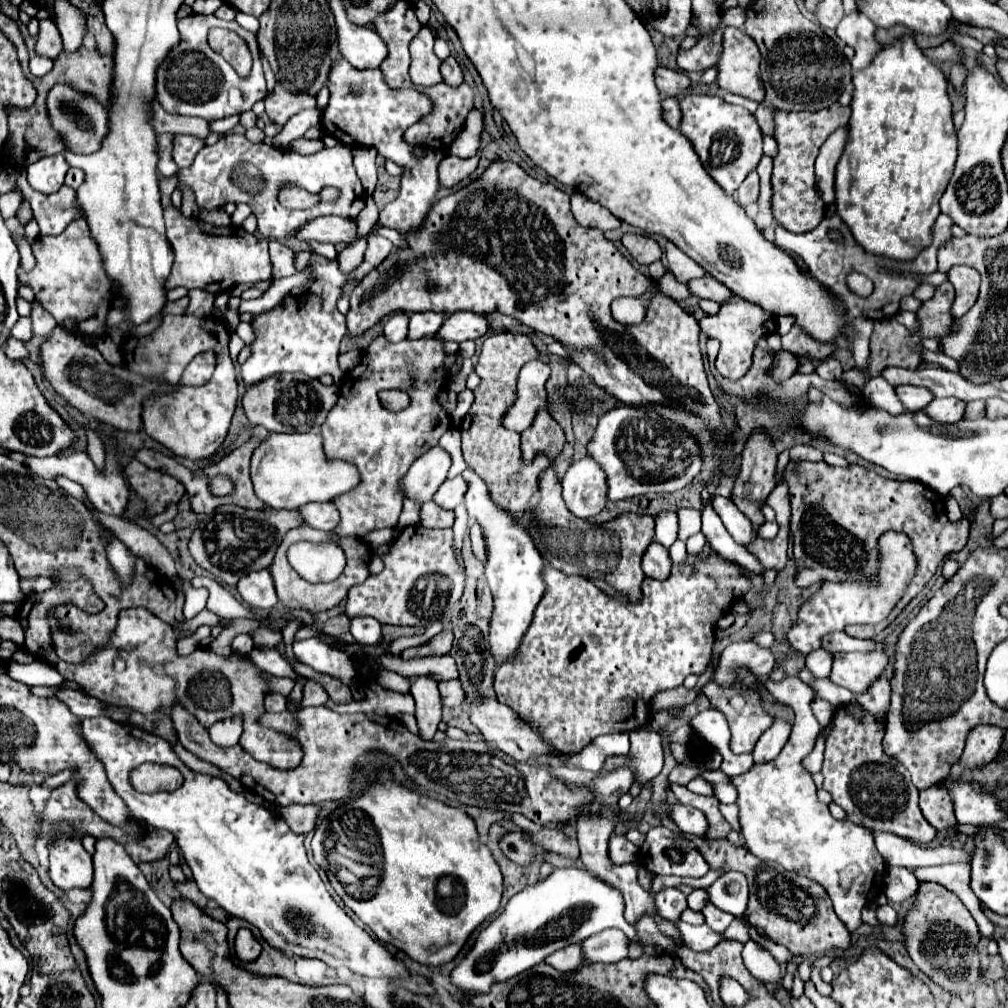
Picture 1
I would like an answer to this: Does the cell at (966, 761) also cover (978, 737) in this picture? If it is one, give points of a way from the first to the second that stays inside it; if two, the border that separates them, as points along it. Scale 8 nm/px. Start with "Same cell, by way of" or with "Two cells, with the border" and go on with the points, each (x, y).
Same cell, by way of (972, 749)

